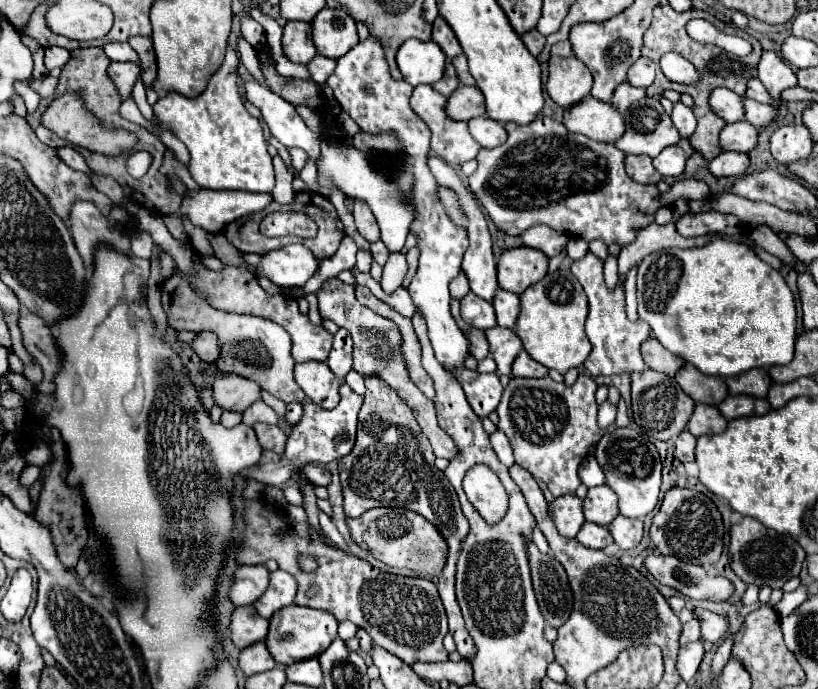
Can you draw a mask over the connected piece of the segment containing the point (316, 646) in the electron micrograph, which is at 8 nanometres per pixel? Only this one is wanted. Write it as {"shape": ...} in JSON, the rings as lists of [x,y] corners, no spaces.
{"shape":[[[292,603],[272,615],[270,631],[266,635],[266,647],[272,653],[272,657],[276,659],[276,663],[280,663],[280,665],[292,665],[294,661],[302,661],[304,657],[316,657],[338,637],[336,623],[338,621],[328,611],[318,611],[318,609],[300,607],[300,605]]]}

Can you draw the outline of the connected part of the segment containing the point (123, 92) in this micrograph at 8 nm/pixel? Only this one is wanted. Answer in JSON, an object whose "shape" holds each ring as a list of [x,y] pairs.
{"shape":[[[112,61],[108,67],[108,75],[112,83],[116,85],[116,91],[120,93],[120,99],[126,101],[132,95],[132,87],[140,75],[140,67],[136,63],[116,63]]]}

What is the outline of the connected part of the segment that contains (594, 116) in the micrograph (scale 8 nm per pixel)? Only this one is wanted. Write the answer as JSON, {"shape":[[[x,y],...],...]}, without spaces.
{"shape":[[[586,95],[580,103],[576,103],[564,111],[564,125],[570,133],[580,133],[580,135],[586,135],[586,137],[590,137],[594,141],[602,141],[602,143],[614,143],[626,131],[622,115],[610,103],[598,101],[592,95]]]}

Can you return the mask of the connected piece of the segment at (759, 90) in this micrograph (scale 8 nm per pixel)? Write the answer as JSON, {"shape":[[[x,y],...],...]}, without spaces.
{"shape":[[[756,77],[748,79],[748,85],[746,85],[746,97],[752,97],[752,99],[756,99],[756,101],[760,101],[760,103],[770,103],[770,101],[772,101],[770,95],[766,93],[764,85],[762,85]]]}

